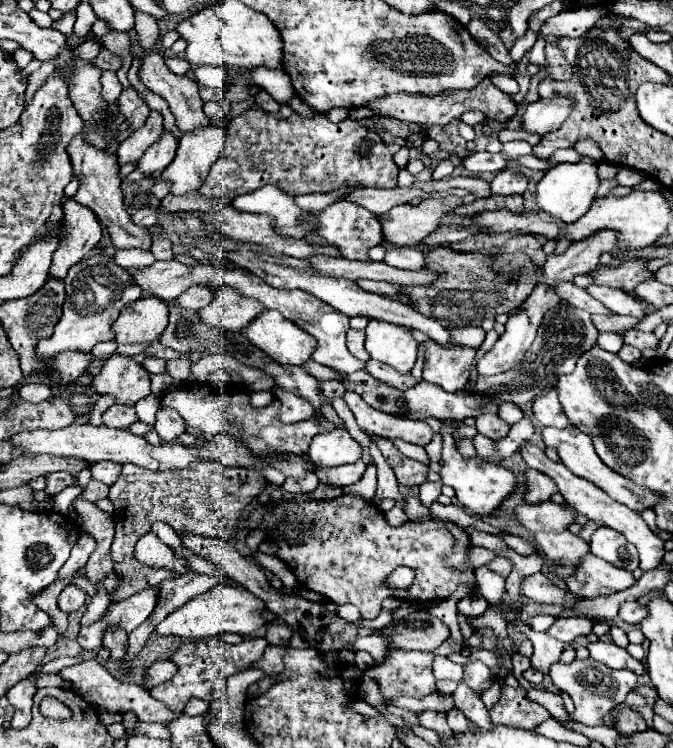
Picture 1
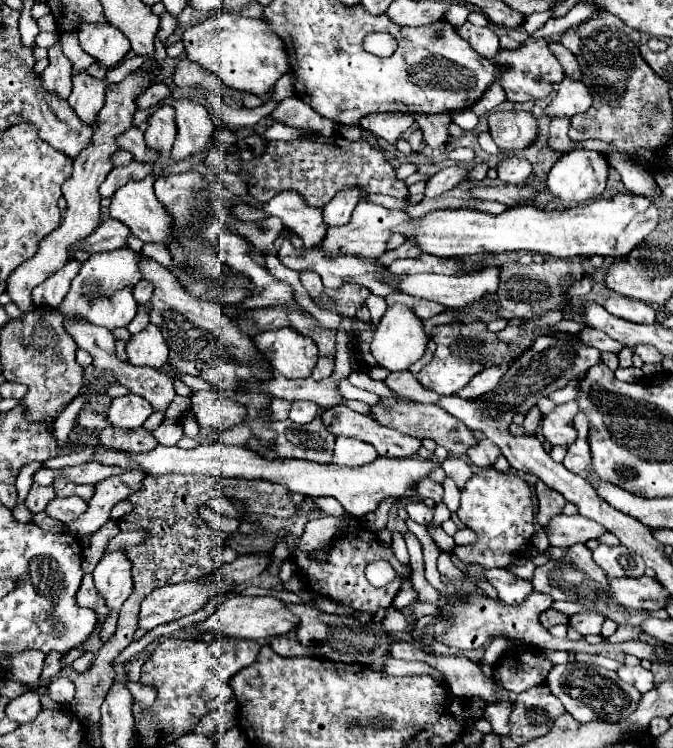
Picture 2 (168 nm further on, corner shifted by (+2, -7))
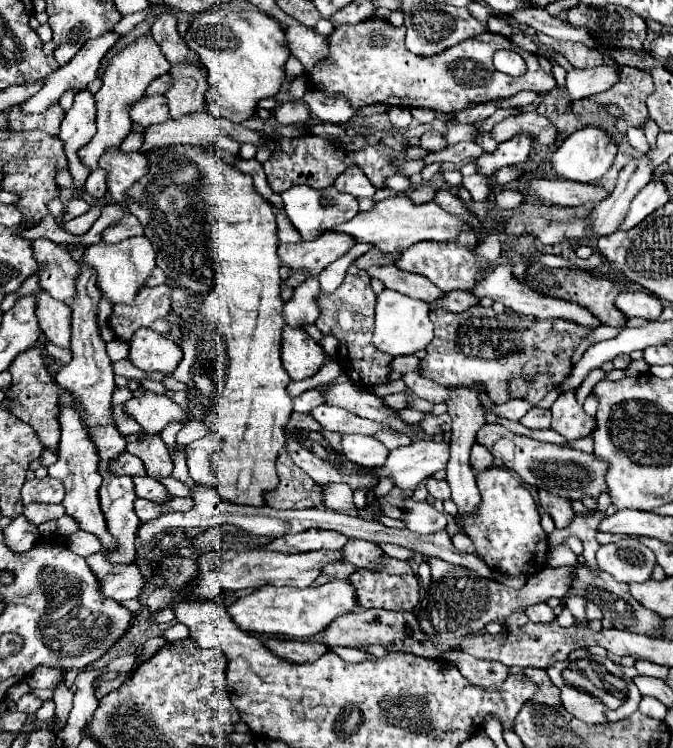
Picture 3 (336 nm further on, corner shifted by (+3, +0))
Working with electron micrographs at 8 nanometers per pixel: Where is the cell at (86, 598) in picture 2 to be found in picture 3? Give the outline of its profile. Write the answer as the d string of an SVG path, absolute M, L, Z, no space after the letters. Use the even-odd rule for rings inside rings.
M101 553L89 555L87 565L93 569L99 585L101 585L101 595L115 599L115 601L125 601L125 599L135 599L141 585L143 585L143 575L139 567L133 565L113 565L109 563Z

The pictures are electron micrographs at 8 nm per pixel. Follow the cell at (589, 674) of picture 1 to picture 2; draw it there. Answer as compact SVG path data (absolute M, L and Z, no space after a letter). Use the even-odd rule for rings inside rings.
M582 662L558 664L548 672L546 686L564 704L566 712L570 712L580 722L598 720L598 712L592 706L634 706L634 710L636 710L636 704L640 702L640 692L634 686L624 684L616 672L610 672L594 662L590 662L590 664L582 664Z

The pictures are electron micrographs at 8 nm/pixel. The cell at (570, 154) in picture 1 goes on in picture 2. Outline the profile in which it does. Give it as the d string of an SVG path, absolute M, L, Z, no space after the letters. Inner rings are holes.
M458 166L440 170L438 174L434 174L434 176L426 182L426 192L424 192L424 196L428 196L428 198L438 198L440 194L452 190L460 180L464 180L468 172L470 172L470 170L458 168Z

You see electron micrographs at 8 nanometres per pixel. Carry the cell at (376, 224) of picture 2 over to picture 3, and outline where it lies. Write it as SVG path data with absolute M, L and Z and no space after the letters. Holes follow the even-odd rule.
M325 231L321 237L313 241L299 241L299 243L281 243L279 245L279 259L287 263L293 271L309 271L317 275L327 265L343 257L357 241L347 233L339 231Z

